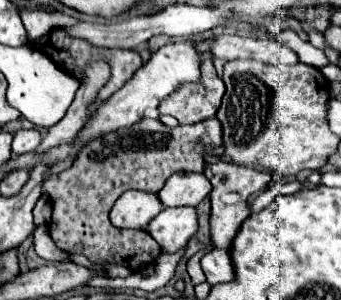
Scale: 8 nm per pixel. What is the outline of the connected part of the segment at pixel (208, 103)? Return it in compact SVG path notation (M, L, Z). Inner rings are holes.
M211 58L201 60L201 80L185 82L157 106L159 114L179 120L179 124L195 124L213 118L221 106L225 86L217 76Z

